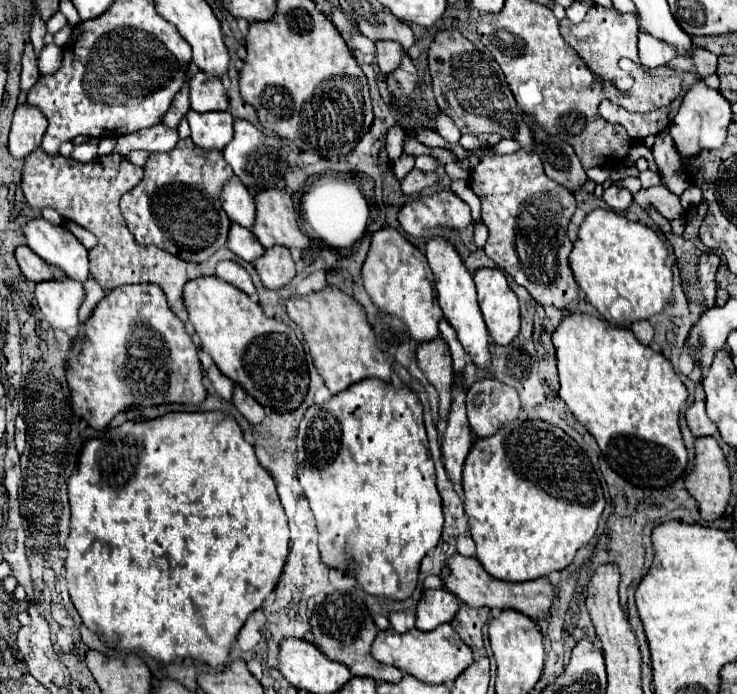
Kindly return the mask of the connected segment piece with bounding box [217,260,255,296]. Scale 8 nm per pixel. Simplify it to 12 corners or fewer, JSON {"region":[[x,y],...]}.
{"region":[[221,260],[217,276],[245,294],[253,294],[255,286],[245,268],[237,262]]}

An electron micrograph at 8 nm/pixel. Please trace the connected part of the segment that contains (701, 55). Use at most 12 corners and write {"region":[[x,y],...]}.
{"region":[[693,48],[699,76],[715,74],[717,56],[705,48]]}

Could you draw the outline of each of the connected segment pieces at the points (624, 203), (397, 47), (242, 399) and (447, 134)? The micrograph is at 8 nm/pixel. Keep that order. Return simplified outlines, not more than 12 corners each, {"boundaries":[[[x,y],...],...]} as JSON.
{"boundaries":[[[619,184],[603,192],[603,200],[615,210],[625,212],[633,202],[627,188]],[[377,42],[377,62],[383,78],[395,72],[403,46]],[[235,384],[233,404],[251,422],[265,418],[261,404]],[[437,112],[435,130],[447,142],[455,144],[461,132],[445,112]]]}

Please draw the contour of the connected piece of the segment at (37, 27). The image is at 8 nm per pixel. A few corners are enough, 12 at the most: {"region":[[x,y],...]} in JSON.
{"region":[[33,14],[31,42],[39,57],[47,34],[45,22]]}

